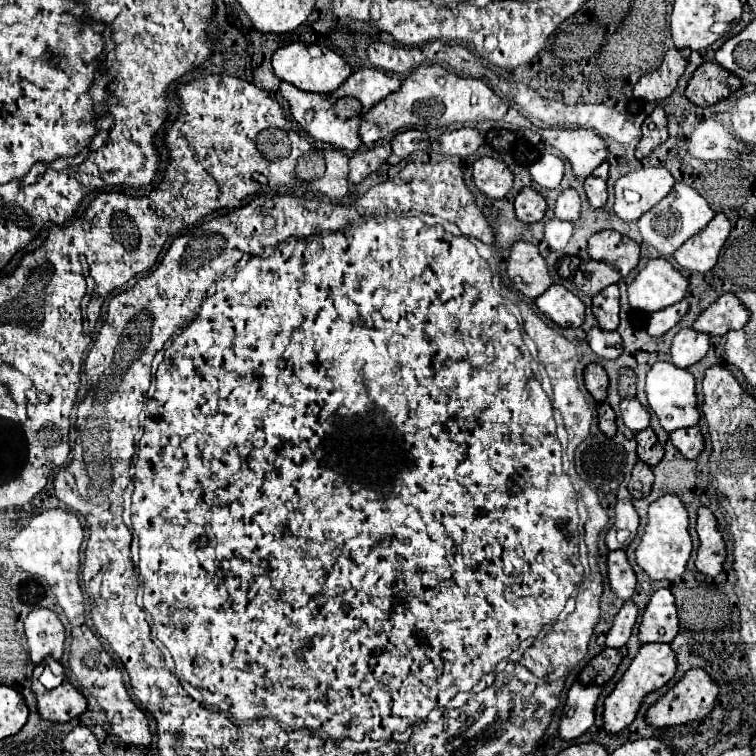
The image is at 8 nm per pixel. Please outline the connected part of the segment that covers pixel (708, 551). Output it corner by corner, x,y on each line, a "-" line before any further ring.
699,508
697,512
697,534
701,540
701,546
697,550
695,566
705,576
717,576
723,572
723,562
727,558
723,536
717,528
717,518
709,508

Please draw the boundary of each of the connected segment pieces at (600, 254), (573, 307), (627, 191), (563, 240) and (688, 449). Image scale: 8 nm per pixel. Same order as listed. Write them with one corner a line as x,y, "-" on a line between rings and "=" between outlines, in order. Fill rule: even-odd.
601,230
589,240
589,256
615,264
621,276
627,276
639,262
639,244
615,230
=
553,284
549,290
545,290
535,304
547,318
565,328
579,328
585,320
585,304
559,284
=
641,168
619,178
615,184
615,212
625,222
639,220
647,210
661,202
675,178
665,168
=
549,220
545,224
545,238
543,242
551,248
551,250
561,250
567,246
567,242
571,240
573,236
573,222
567,222
567,220
=
699,426
693,428
683,428
679,432
671,432
671,442
675,444
675,448
689,460
697,458
703,452
703,434
699,430

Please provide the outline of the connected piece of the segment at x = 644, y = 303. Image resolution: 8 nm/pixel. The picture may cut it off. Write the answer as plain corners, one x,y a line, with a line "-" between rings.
665,258
649,260
627,288
631,308
657,312
679,300
687,292
687,278

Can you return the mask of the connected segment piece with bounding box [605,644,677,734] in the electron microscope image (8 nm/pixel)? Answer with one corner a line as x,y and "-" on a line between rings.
643,644
639,654
635,656
635,660
631,662
629,670
623,674
623,678
617,682
615,690
605,700
605,730
615,734
615,732
627,728
635,720
635,716
643,704
643,698
647,694
663,688
673,678
675,670
677,670
677,658
675,658
675,652
671,650
671,644

